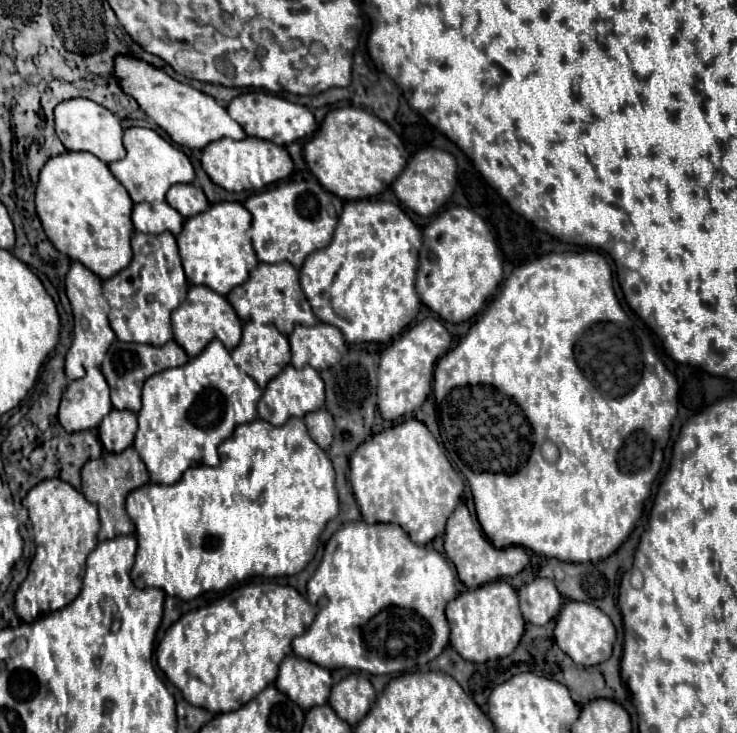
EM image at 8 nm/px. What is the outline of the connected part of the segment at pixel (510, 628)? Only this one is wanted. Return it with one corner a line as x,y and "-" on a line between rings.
491,581
479,589
461,593
447,605
447,621
451,627
451,647
463,659
473,663
485,663
511,655
525,629
517,603
517,591
505,581

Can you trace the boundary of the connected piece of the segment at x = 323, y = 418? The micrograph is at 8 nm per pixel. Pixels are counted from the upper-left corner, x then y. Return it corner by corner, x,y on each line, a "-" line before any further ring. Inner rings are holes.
319,409
315,413
307,413
303,417
309,435
313,437
313,441
317,441
317,445
321,445
321,449
329,449
333,443
333,417
329,411

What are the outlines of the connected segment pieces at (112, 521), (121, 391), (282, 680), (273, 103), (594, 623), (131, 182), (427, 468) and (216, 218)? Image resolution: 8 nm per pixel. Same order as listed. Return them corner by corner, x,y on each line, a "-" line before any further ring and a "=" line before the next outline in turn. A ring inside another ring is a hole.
133,447
125,449
123,453
103,453
99,459
89,461
83,471
83,489
81,493
85,495
87,501
95,503
99,507
99,519
101,519
101,531
99,531
99,541
113,539
117,535
133,535
133,523
125,511
125,499
127,495
149,483
149,473
139,459
137,451
=
113,341
109,347
105,361
101,363
101,371
109,383
111,389
111,401
115,409
127,409
137,413
141,409
141,387
147,377
153,373
159,373
169,367
181,367
189,361
187,353
175,343
169,341
163,347
153,347
153,345
141,345
141,343
123,343
123,341
=
289,655
279,665
279,677
275,681
277,689
285,693
301,709
311,709
313,705
325,705
331,689
331,673
311,661
=
251,91
251,93
243,93
243,95
235,97
229,103
227,111
233,117
233,121
237,121
245,129
245,133
249,137
273,141
275,145
281,145
281,147
287,147
303,137
311,137
317,131
315,117
307,107
285,101
285,99
281,99
273,93
265,93
265,91
=
567,601
557,617
555,641
557,641
559,649
573,659
573,663
591,667
591,665
599,665
599,663
607,661
611,657
613,643
615,643
615,627
613,627
611,619
595,605
581,603
581,601
=
129,127
123,137
123,147
127,151
125,159
115,161
109,165
111,173
119,179
119,183
127,189
133,203
141,201
163,201
165,193
171,185
177,183
193,183
195,171
187,155
179,149
175,149
169,141
165,141
159,133
143,127
=
405,419
391,429
373,435
367,439
363,445
355,449
351,455
351,473
349,481
355,491
355,499
361,507
361,515
365,523
395,523
405,529
409,539
415,545
427,545
431,543
437,535
443,535
445,523
453,509
457,507
461,493
463,493
463,481
439,449
439,443
431,435
431,431
417,419
=
215,203
205,213
189,217
177,235
179,255
185,277
193,285
205,285
223,297
237,285
243,285
257,267
257,255
251,245
251,213
241,203

